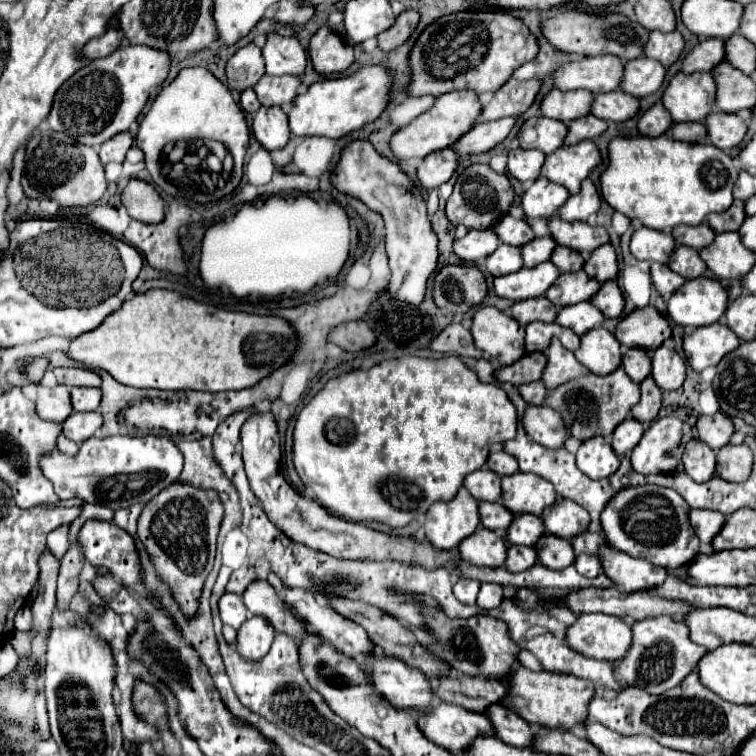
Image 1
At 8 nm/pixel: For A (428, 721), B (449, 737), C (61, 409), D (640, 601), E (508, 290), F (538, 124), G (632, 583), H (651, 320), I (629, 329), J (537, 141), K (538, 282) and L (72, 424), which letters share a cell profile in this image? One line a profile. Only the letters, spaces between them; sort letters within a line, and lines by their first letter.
A B
C
D
E K
F J
G
H I
L

